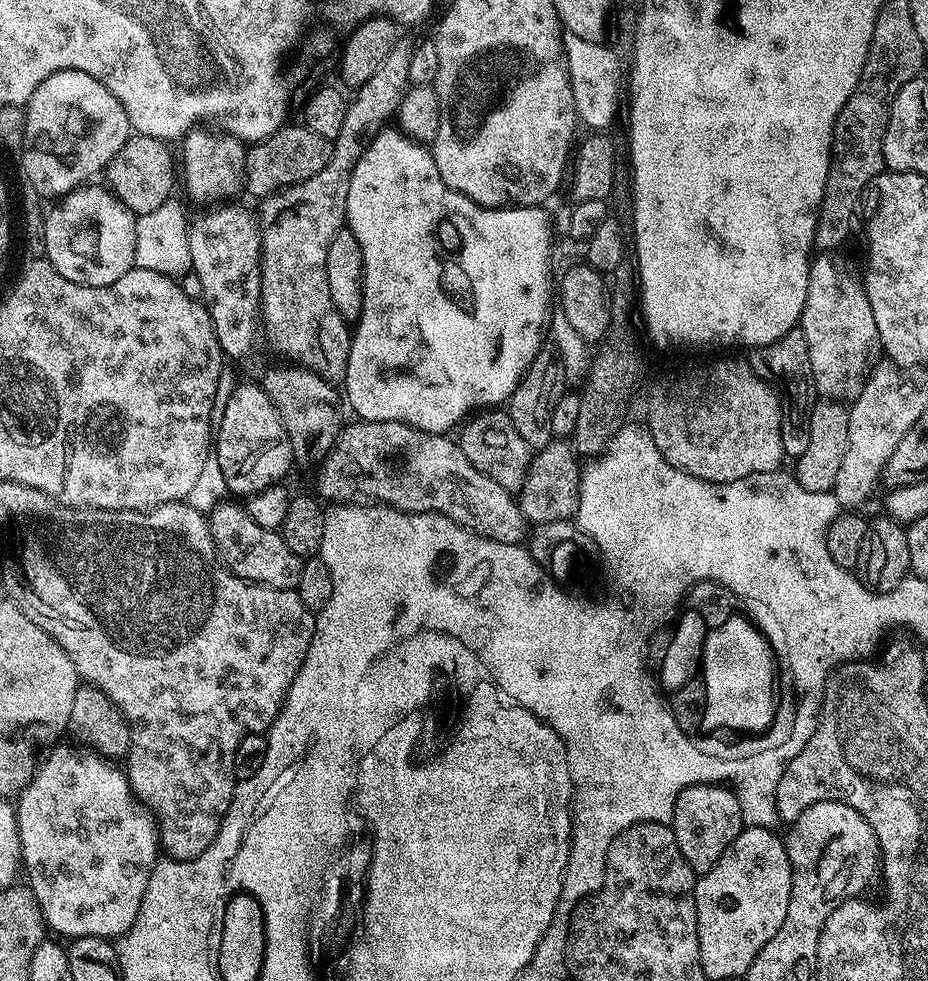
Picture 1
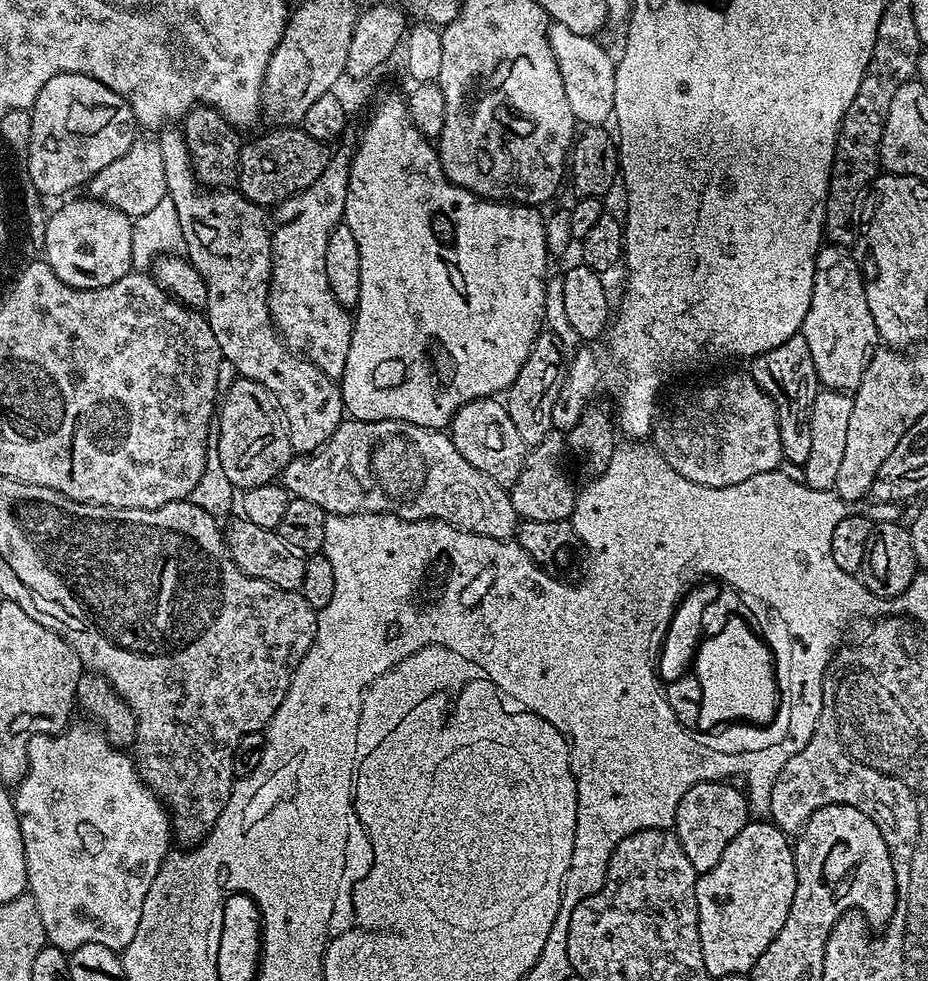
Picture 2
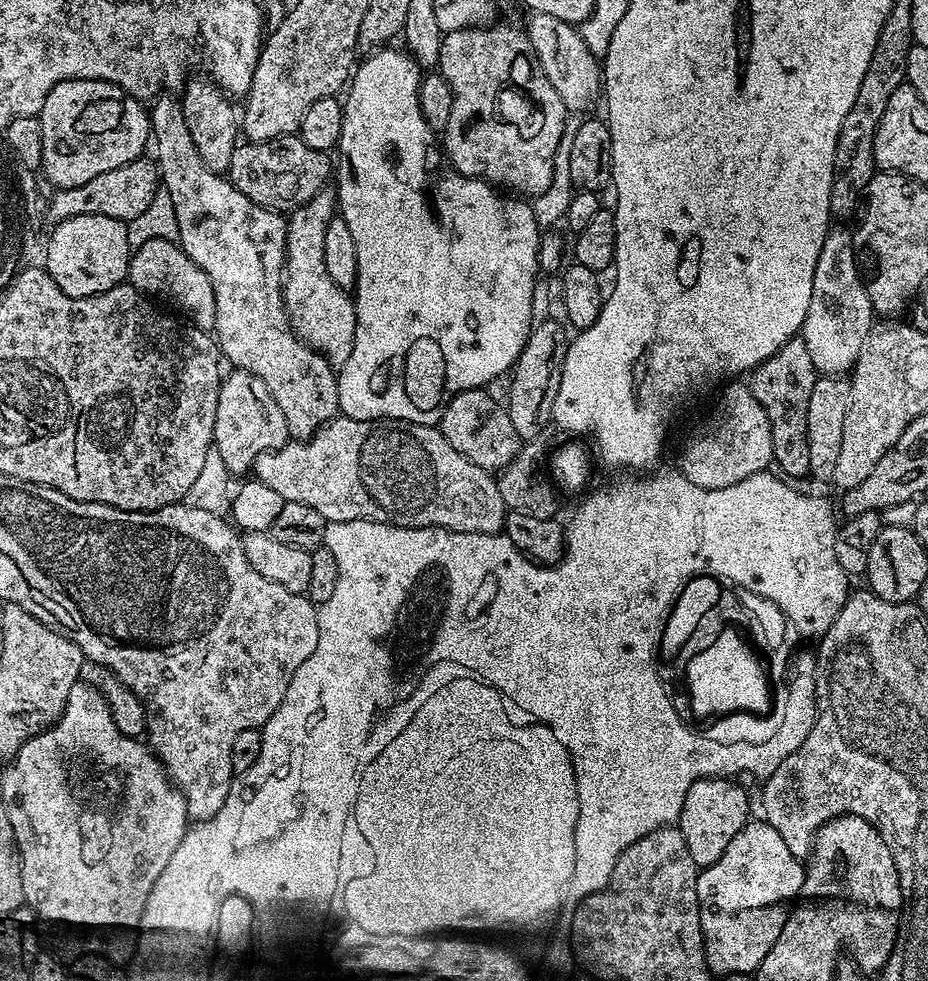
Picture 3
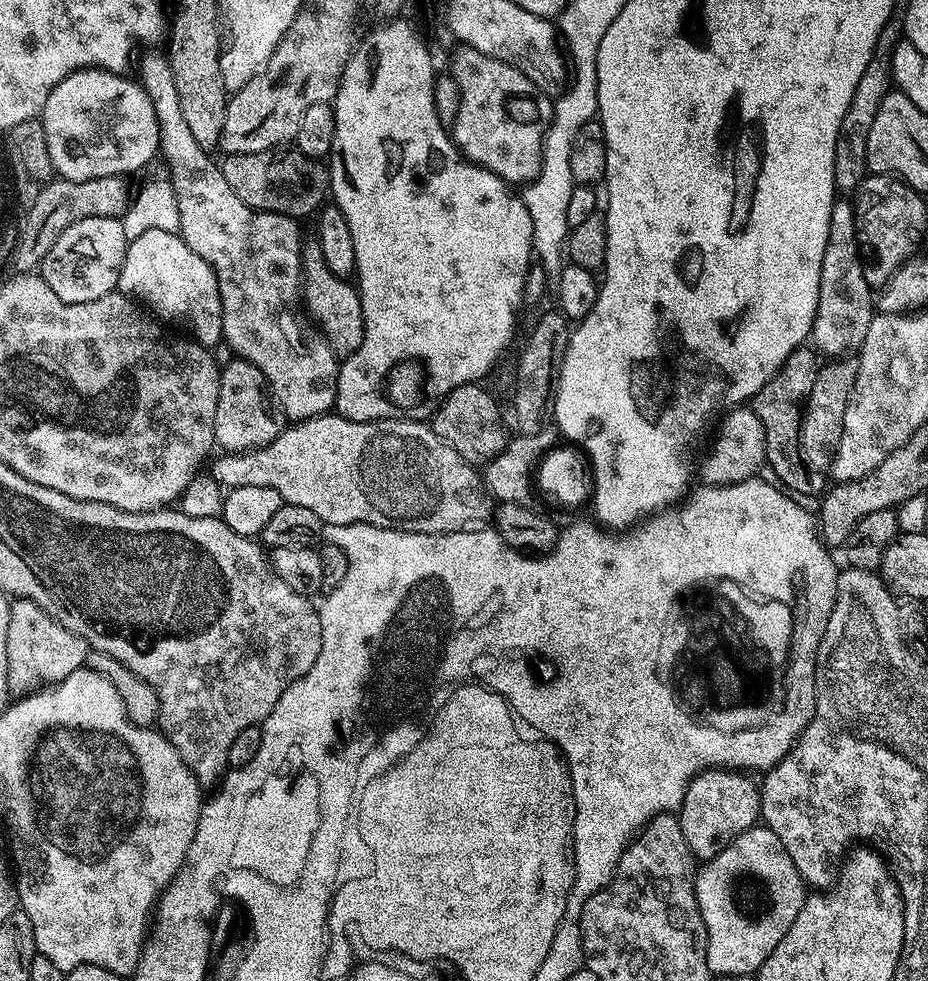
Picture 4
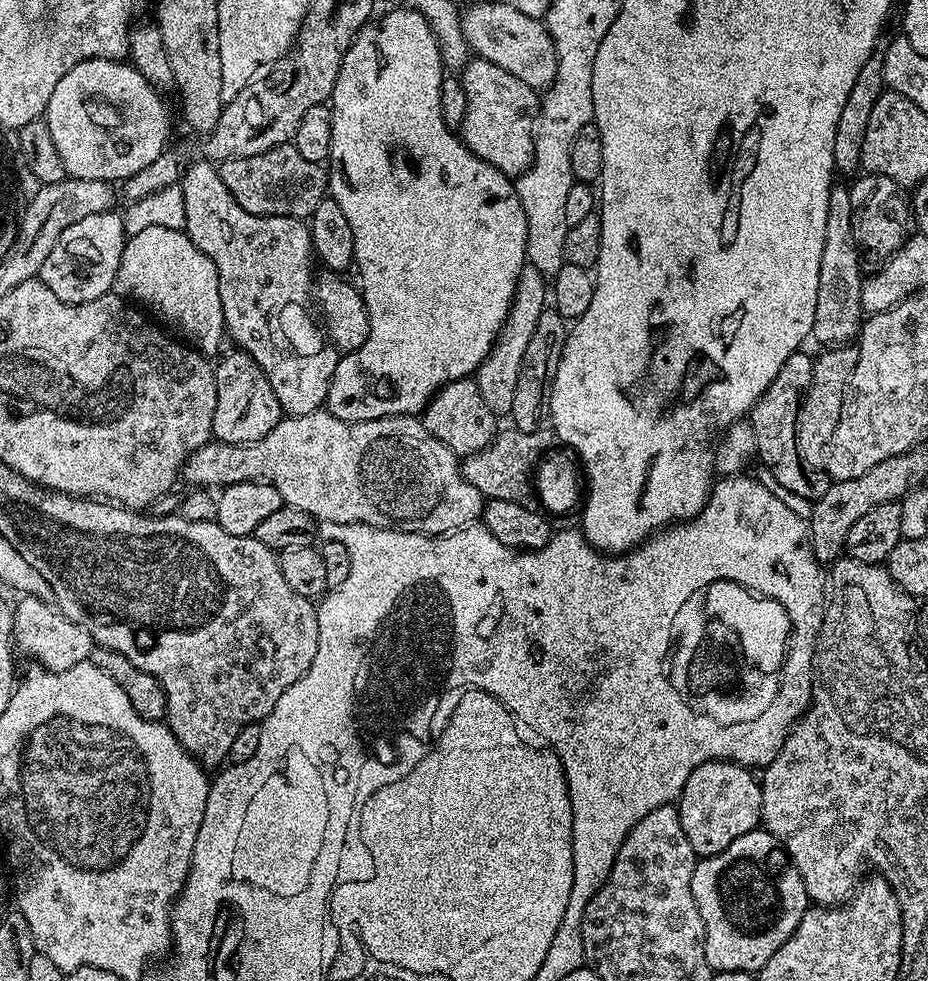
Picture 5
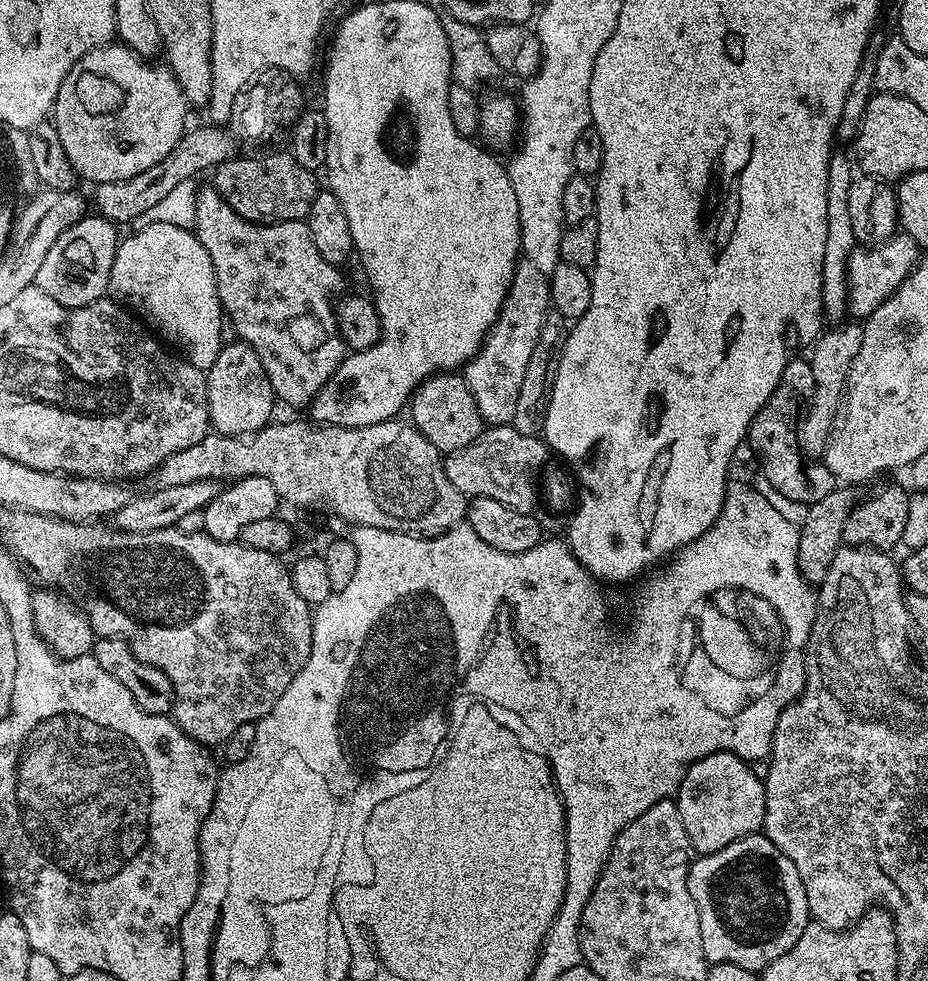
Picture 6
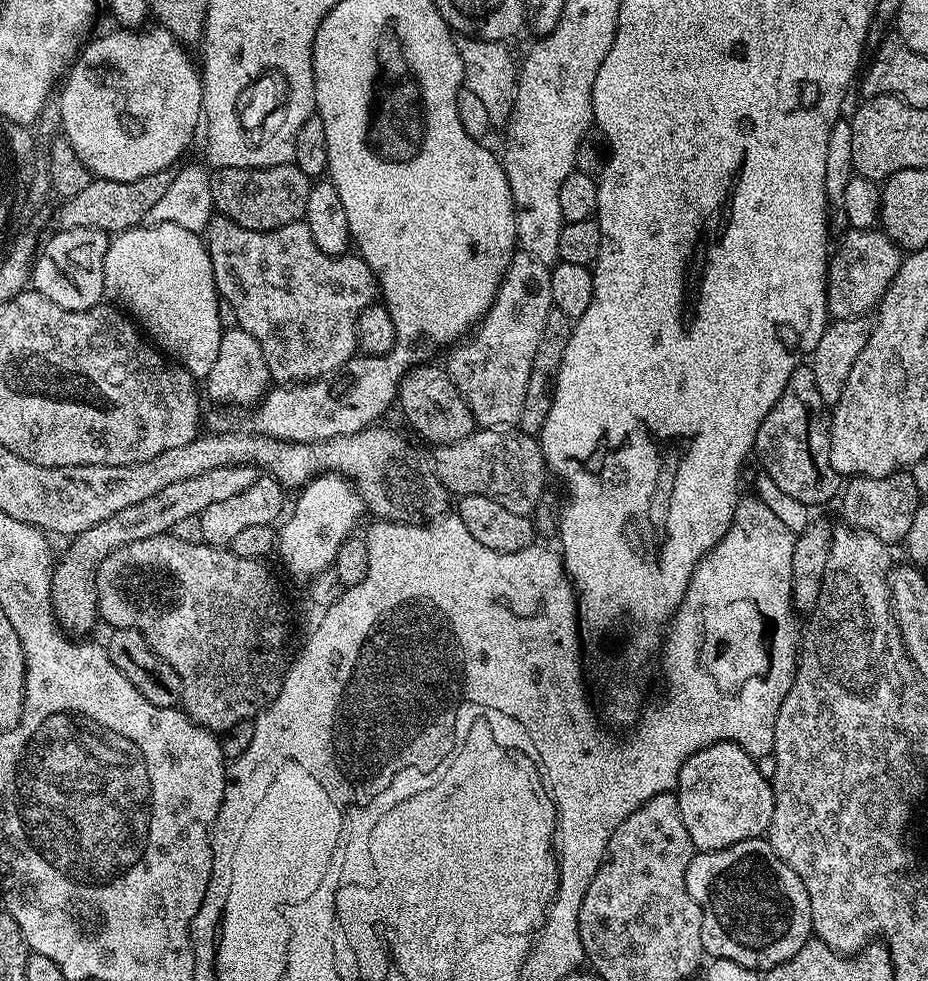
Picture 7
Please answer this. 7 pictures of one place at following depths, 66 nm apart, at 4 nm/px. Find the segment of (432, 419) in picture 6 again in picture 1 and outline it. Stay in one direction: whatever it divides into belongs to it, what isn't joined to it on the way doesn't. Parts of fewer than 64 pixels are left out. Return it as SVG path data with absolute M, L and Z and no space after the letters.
M484 410L473 415L459 429L458 443L462 454L470 458L470 462L479 472L486 474L498 486L502 486L507 492L516 494L524 487L524 480L528 476L528 467L532 464L534 450L514 430L514 422L510 422L507 411Z

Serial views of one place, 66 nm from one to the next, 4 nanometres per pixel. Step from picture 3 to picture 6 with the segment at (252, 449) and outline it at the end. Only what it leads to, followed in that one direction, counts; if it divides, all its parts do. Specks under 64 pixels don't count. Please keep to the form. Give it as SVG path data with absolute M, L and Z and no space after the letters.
M236 338L233 341L233 344L225 343L221 347L218 358L214 358L214 366L206 372L208 423L223 436L247 438L268 427L278 401L270 386L270 378L266 378L266 370L262 370L262 358L258 358L256 351L243 340Z

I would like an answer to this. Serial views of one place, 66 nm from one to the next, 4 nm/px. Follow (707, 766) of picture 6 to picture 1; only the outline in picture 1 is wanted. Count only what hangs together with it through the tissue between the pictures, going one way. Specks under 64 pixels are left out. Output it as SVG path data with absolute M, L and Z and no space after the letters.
M719 783L695 784L676 795L670 827L678 842L678 850L682 850L682 858L686 858L693 872L703 874L709 872L714 862L722 858L722 854L726 854L734 838L738 838L738 834L746 827L746 812L740 803L740 797L731 787L721 786Z

